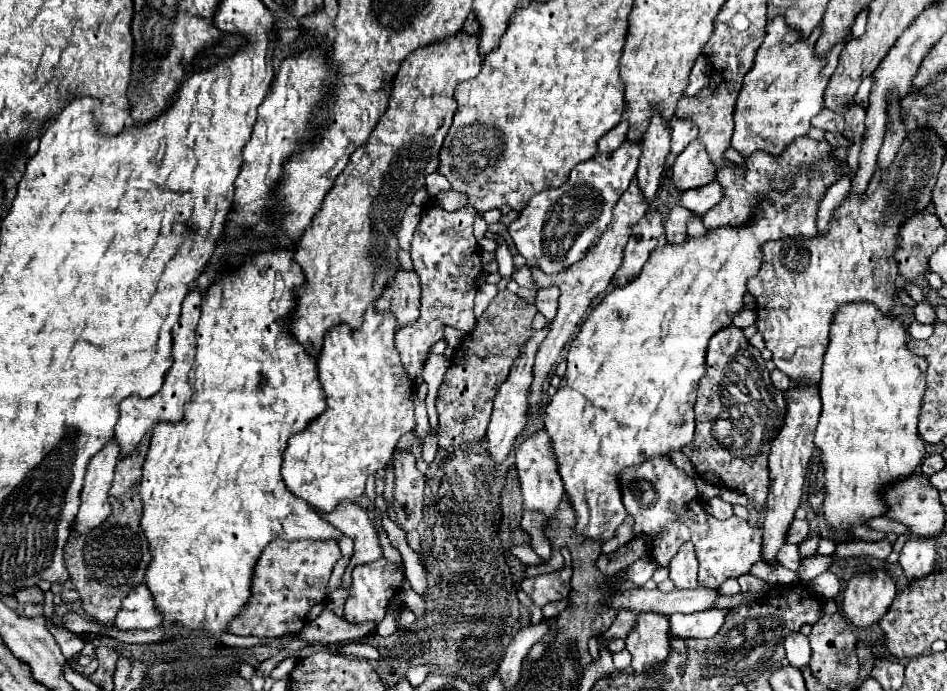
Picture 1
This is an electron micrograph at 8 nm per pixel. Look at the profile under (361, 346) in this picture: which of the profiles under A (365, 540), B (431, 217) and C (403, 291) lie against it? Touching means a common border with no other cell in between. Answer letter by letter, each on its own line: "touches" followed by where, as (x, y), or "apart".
A: touches (337, 506)
B: touches (401, 358)
C: touches (389, 311)

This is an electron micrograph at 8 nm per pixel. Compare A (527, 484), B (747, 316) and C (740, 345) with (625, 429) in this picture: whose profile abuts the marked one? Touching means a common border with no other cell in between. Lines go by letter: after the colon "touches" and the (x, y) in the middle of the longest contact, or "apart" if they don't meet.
A: touches (555, 457)
B: touches (735, 314)
C: touches (698, 385)

